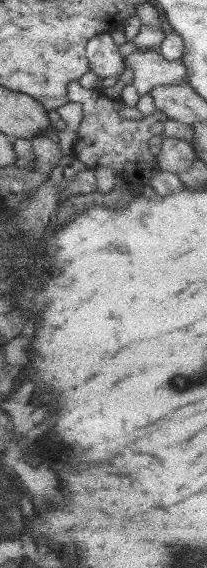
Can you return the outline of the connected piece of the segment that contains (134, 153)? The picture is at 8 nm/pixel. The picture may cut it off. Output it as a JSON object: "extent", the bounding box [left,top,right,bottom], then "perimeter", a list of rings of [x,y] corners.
{"extent":[55,81,166,188],"perimeter":[[[77,81],[68,85],[68,100],[55,109],[65,123],[65,129],[59,134],[61,153],[73,153],[84,165],[90,165],[90,169],[98,165],[111,167],[116,177],[122,177],[134,188],[148,184],[158,168],[151,163],[153,157],[148,151],[147,141],[153,135],[162,135],[166,115],[156,110],[140,120],[121,118],[118,116],[118,101],[107,98],[101,91],[84,89]]]}

